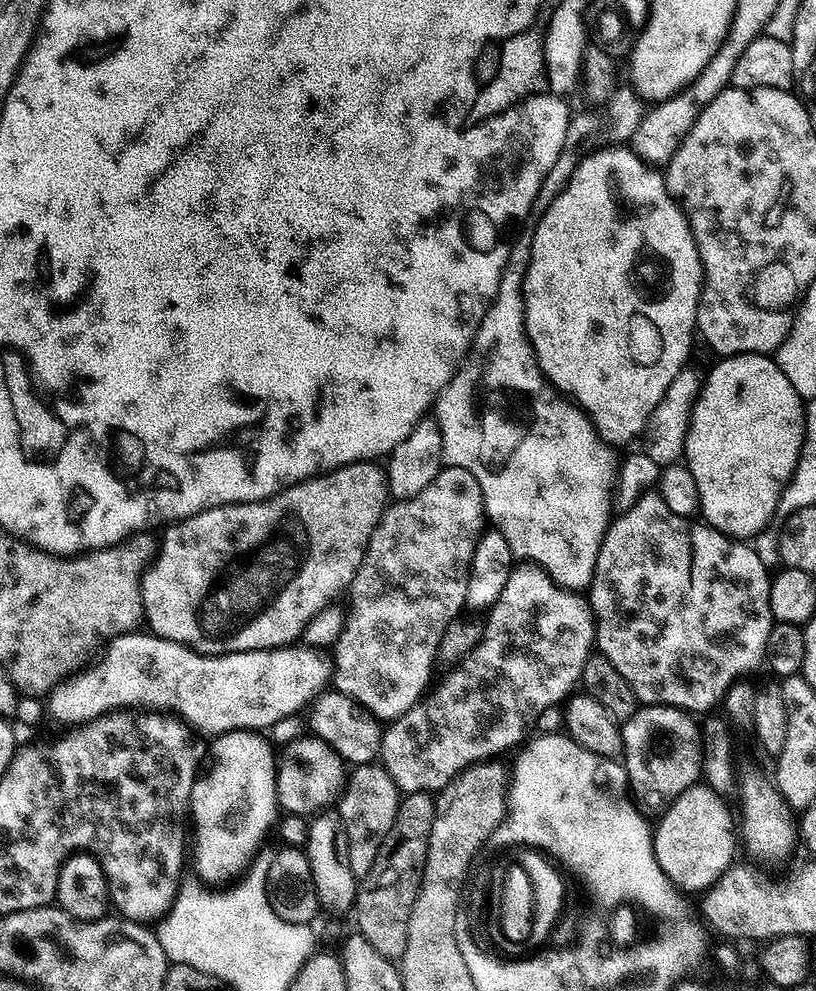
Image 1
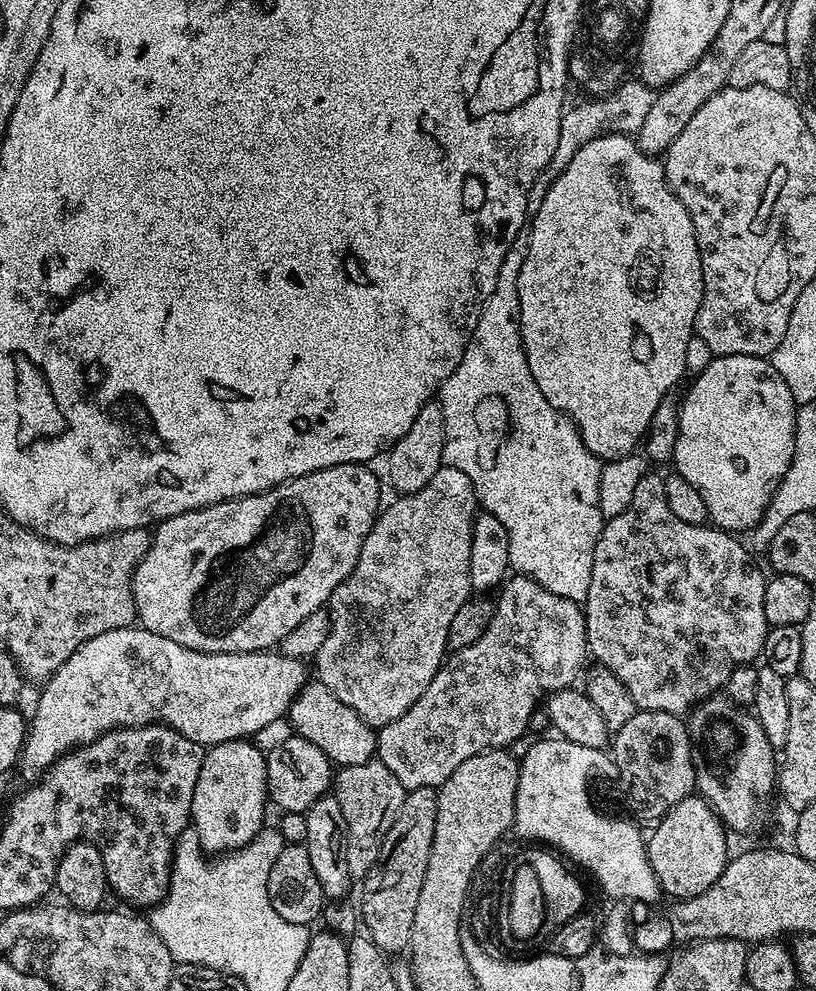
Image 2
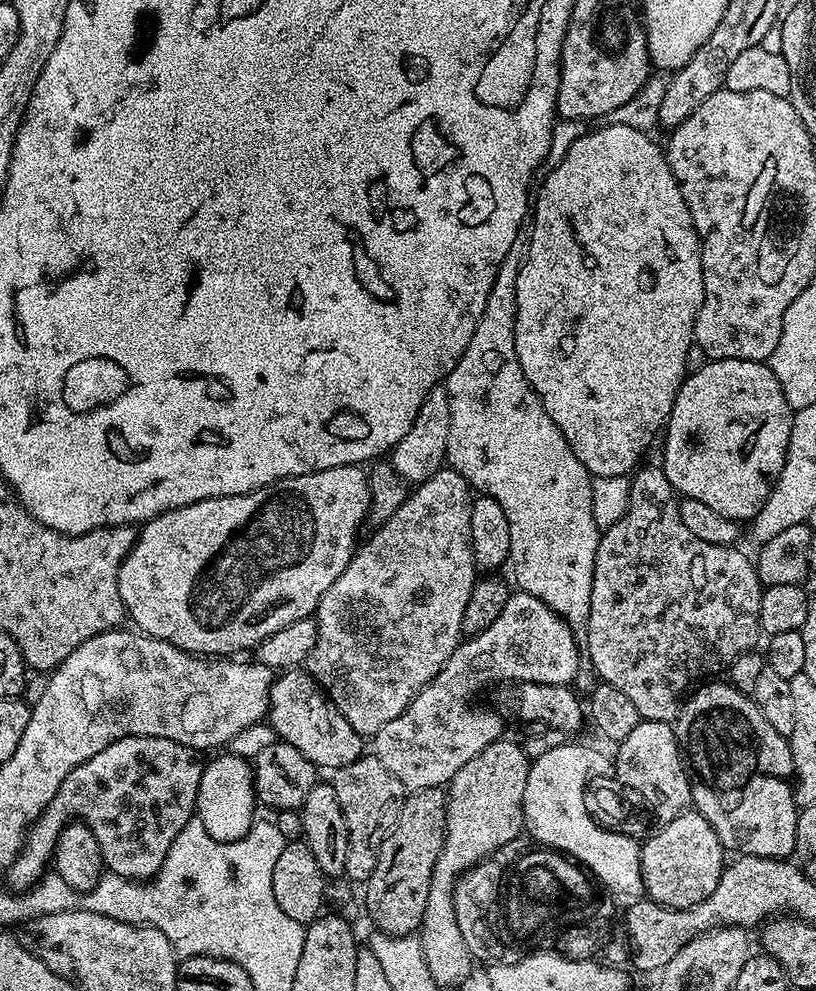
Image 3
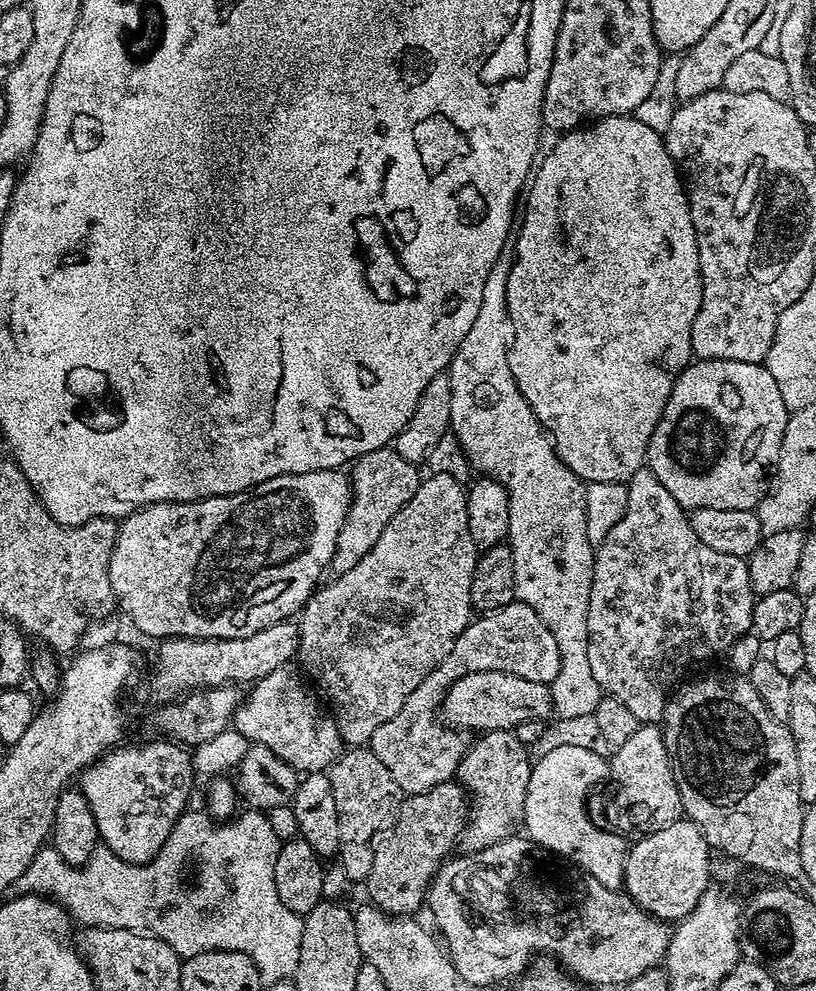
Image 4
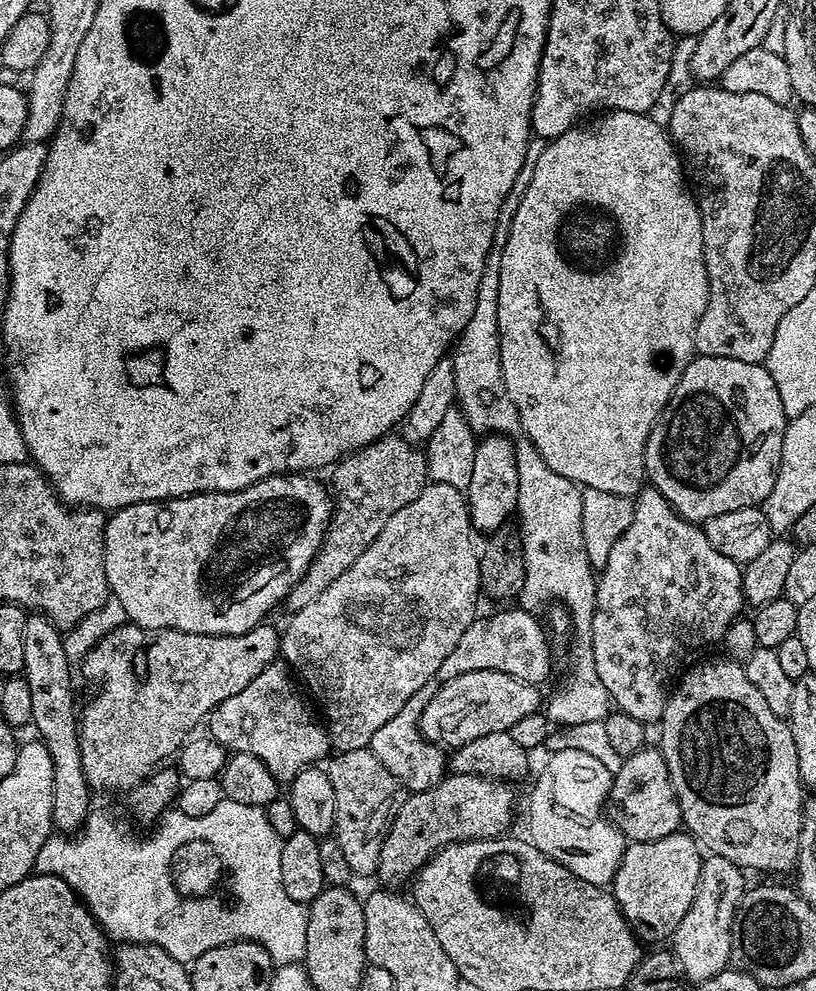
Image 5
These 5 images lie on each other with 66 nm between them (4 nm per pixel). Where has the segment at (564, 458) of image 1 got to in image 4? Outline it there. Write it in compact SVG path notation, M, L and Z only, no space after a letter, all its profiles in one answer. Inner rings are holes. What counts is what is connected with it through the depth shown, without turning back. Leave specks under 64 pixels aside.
M508 246L502 254L498 254L498 262L494 262L482 286L482 306L478 306L478 318L474 318L474 326L470 326L466 338L462 338L462 346L458 346L447 373L452 395L450 432L460 441L471 467L485 477L499 480L506 490L510 506L510 530L506 543L512 550L516 600L533 608L554 634L554 642L558 642L560 673L550 685L555 711L561 712L568 720L580 720L595 713L602 695L598 678L594 678L594 670L590 670L588 653L588 607L592 593L594 543L587 536L587 490L585 481L560 461L551 436L538 422L534 410L518 388L514 374L510 372L508 346L512 342L512 323L506 306L506 282L512 269L513 255L513 249Z

